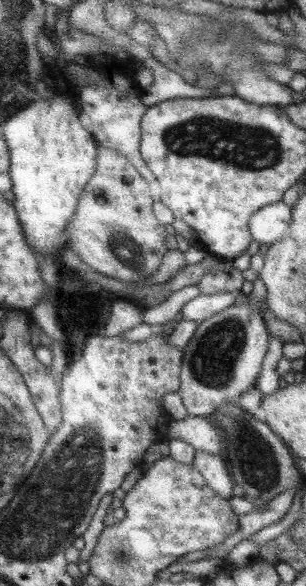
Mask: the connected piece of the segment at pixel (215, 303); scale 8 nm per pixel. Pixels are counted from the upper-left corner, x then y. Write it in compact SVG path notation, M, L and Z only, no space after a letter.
M240 290L219 292L218 294L198 294L180 309L182 320L200 323L202 320L221 312L224 308L234 305L234 298Z

